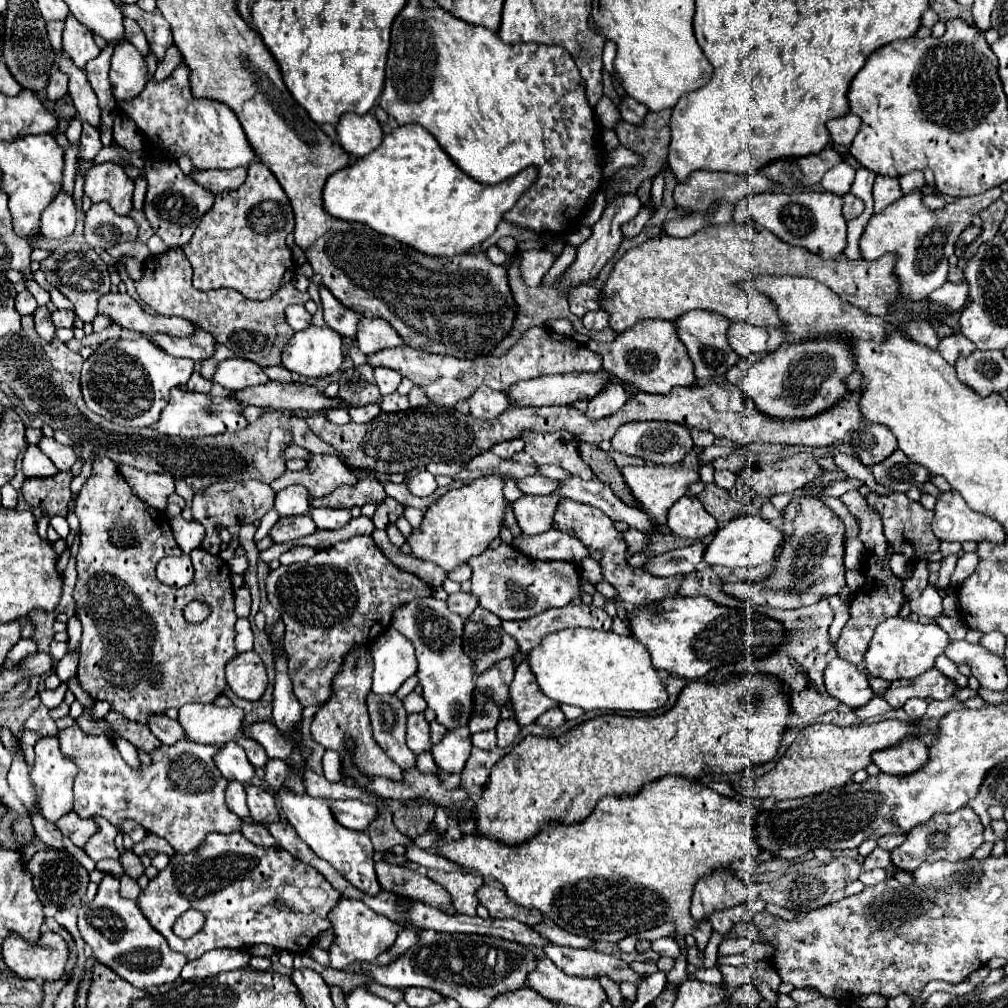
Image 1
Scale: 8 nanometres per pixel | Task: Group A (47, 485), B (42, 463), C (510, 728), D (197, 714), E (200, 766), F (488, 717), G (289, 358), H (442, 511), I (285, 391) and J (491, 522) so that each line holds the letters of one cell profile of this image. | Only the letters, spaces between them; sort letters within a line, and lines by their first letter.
A
B
C
D
E
F
G
H J
I

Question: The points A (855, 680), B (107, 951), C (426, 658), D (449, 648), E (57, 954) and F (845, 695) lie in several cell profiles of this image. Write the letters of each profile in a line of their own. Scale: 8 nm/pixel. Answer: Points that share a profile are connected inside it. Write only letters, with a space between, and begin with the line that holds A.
A F
B
C D
E

